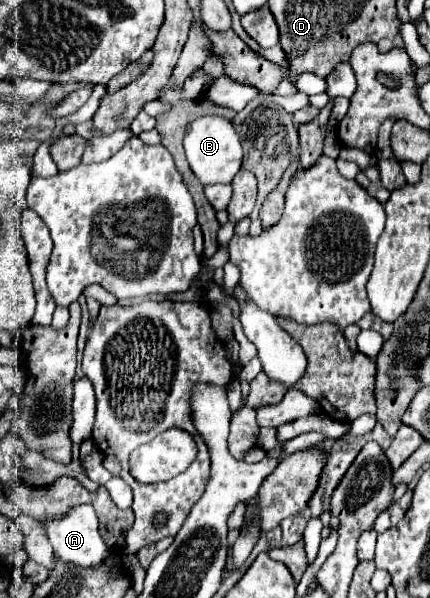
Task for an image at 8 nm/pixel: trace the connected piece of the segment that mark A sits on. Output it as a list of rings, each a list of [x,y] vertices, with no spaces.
[[[79,505],[71,509],[65,519],[45,521],[45,527],[47,527],[47,537],[53,545],[55,555],[65,563],[75,563],[79,567],[95,567],[95,563],[101,563],[109,557],[109,547],[99,533],[97,515],[91,505]]]

